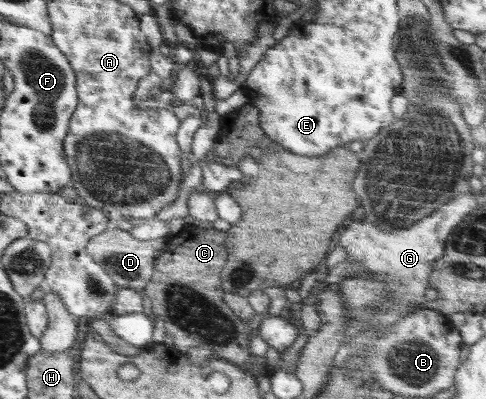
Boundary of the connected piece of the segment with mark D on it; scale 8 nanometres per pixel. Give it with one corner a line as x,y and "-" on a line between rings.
114,226
93,237
88,242
86,251
112,277
114,283
119,284
120,287
133,289
142,295
145,285
154,273
153,263
155,259
166,249
171,238
171,236
164,236
158,239
140,241
132,237
130,232

